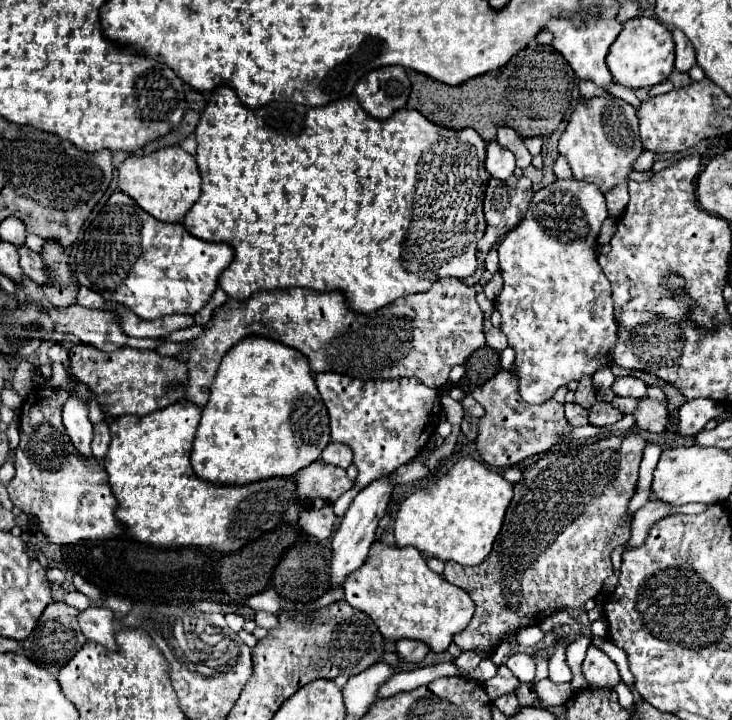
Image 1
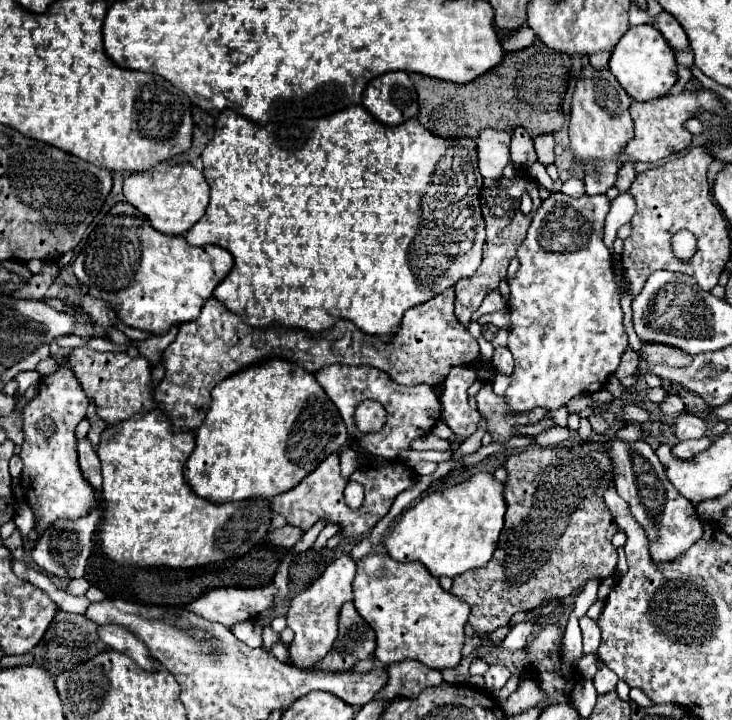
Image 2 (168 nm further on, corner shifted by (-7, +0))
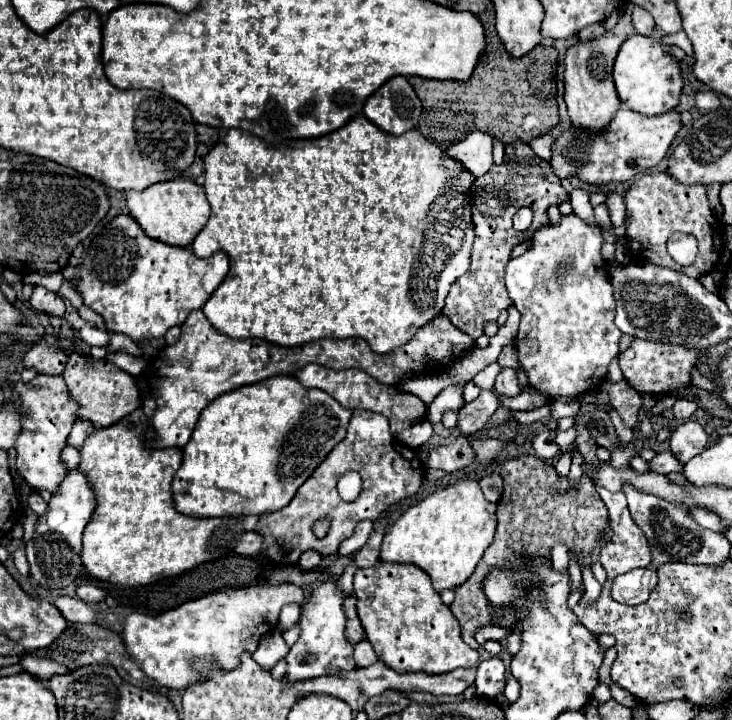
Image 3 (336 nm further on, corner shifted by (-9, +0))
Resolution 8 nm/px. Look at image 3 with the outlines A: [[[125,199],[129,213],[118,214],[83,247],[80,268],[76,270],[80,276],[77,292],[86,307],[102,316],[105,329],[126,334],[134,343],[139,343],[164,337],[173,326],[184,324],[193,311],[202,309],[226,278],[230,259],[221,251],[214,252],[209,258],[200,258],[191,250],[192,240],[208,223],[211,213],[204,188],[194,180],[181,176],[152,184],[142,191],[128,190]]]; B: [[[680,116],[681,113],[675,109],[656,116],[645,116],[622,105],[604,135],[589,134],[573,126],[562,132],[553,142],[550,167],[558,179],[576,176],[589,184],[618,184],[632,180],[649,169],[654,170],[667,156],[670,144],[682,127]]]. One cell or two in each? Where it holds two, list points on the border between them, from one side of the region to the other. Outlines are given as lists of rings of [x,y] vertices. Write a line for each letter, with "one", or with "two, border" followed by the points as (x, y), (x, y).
A: two, border (129, 212), (139, 226), (151, 237), (172, 245), (190, 246)
B: one

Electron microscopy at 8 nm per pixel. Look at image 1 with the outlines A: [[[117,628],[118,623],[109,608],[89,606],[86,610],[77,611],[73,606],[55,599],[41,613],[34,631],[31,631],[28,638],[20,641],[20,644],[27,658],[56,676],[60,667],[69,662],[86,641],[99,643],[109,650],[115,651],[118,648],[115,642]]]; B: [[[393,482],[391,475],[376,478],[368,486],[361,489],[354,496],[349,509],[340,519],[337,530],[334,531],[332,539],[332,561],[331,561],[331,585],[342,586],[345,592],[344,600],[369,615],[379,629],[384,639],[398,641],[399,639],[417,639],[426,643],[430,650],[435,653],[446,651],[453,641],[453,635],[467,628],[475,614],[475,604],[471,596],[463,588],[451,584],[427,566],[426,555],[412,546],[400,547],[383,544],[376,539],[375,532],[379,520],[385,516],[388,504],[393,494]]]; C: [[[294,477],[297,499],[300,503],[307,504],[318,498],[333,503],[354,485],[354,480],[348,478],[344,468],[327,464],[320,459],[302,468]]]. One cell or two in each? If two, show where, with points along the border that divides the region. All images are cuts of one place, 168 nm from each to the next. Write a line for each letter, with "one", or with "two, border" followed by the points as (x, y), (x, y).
A: two, border (79, 611), (76, 615), (76, 622), (86, 640)
B: two, border (376, 539), (371, 545), (365, 561), (342, 581), (342, 585)
C: one

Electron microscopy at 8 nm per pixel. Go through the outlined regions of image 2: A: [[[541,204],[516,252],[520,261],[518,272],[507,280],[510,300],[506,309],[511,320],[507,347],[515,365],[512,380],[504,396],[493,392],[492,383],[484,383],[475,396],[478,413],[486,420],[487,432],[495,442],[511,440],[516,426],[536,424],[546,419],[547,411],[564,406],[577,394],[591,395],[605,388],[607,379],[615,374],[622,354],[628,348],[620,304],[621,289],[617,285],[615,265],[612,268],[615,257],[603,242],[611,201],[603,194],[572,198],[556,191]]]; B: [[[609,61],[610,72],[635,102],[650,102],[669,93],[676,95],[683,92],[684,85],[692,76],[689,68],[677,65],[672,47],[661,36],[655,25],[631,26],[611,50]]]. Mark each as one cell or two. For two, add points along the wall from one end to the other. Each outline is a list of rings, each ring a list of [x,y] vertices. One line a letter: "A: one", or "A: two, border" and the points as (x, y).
A: two, border (503, 396), (504, 403), (512, 414), (531, 411), (535, 407), (542, 407), (546, 411)
B: two, border (677, 65), (677, 79), (670, 88), (671, 92)

